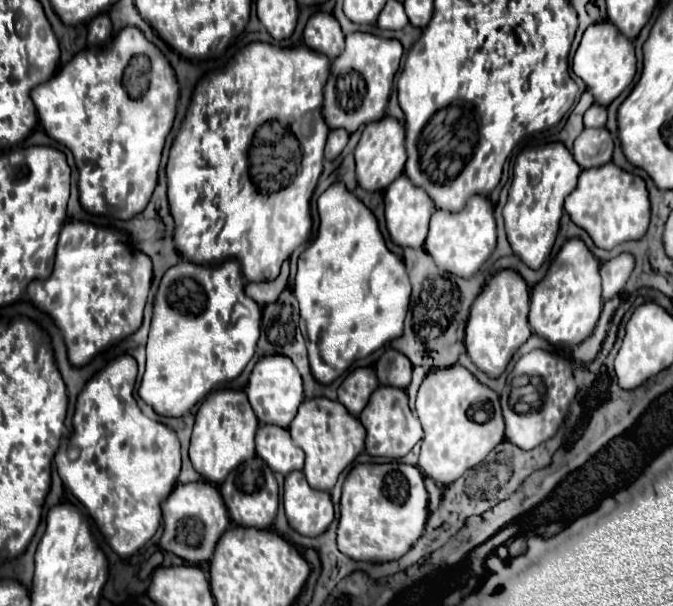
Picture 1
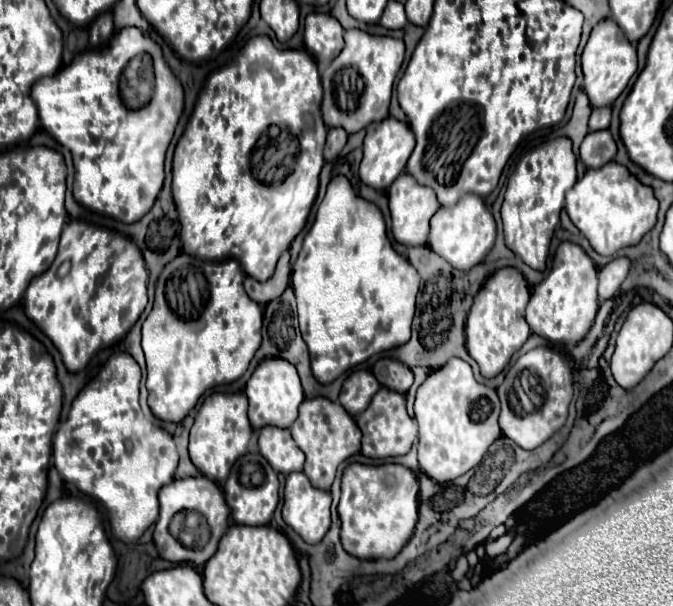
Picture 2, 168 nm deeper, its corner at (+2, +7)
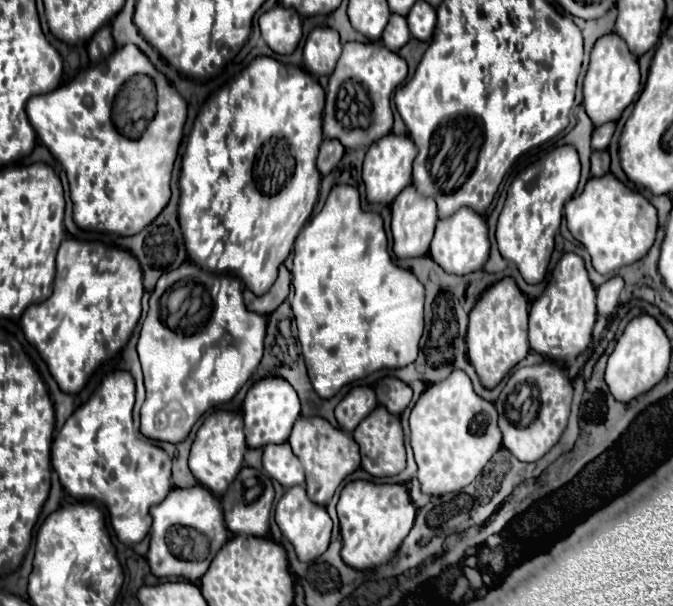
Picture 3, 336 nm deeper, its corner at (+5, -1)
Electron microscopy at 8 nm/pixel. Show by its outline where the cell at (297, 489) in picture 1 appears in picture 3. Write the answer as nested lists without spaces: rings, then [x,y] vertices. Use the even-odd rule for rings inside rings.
[[[290,487],[290,489],[286,489],[284,497],[276,505],[274,517],[276,517],[276,523],[278,523],[280,531],[282,531],[282,535],[294,545],[296,555],[298,555],[300,561],[312,561],[312,559],[320,557],[328,549],[330,531],[332,531],[332,519],[326,513],[326,507],[316,505],[316,503],[312,503],[306,497],[304,487]]]

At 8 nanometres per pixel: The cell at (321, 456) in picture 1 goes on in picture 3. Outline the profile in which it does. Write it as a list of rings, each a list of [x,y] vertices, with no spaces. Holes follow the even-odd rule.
[[[300,417],[292,429],[288,443],[292,445],[294,455],[306,469],[306,491],[312,503],[326,505],[338,485],[360,467],[358,443],[352,439],[352,435],[332,427],[322,417]]]

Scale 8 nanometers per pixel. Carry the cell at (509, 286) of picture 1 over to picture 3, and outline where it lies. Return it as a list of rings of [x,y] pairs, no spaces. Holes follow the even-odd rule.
[[[504,277],[502,281],[494,283],[488,291],[484,291],[484,295],[470,313],[466,345],[468,359],[486,389],[494,389],[506,377],[506,373],[530,353],[528,299],[516,287],[514,279]]]

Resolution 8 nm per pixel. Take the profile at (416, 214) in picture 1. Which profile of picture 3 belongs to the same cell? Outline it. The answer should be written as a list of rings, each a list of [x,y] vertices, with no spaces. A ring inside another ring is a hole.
[[[408,185],[392,203],[394,253],[400,259],[426,255],[438,221],[436,201]]]

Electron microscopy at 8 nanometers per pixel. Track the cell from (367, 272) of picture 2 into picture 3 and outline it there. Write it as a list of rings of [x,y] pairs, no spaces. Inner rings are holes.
[[[334,185],[326,203],[324,203],[324,207],[322,207],[322,211],[302,227],[302,231],[300,231],[300,235],[296,237],[296,243],[294,243],[292,279],[294,279],[294,299],[292,299],[290,305],[292,305],[296,325],[298,325],[298,339],[300,339],[300,345],[302,345],[302,357],[306,361],[310,381],[312,381],[316,393],[322,399],[334,397],[344,385],[350,385],[358,379],[364,379],[374,371],[400,369],[400,367],[406,367],[406,365],[416,361],[416,355],[418,355],[418,349],[420,349],[418,343],[420,343],[420,337],[424,333],[424,285],[416,279],[416,275],[412,275],[412,271],[402,269],[402,267],[392,263],[390,253],[388,253],[388,239],[386,239],[382,217],[378,213],[362,211],[360,193],[358,193],[356,187],[352,187],[352,185]]]

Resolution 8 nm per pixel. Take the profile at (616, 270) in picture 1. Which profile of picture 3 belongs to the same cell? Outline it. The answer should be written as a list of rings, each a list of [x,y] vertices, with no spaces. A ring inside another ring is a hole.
[[[612,277],[608,279],[602,287],[598,287],[598,299],[596,299],[596,307],[598,307],[598,313],[608,317],[614,313],[616,305],[618,305],[618,295],[624,287],[624,281],[622,277]]]

